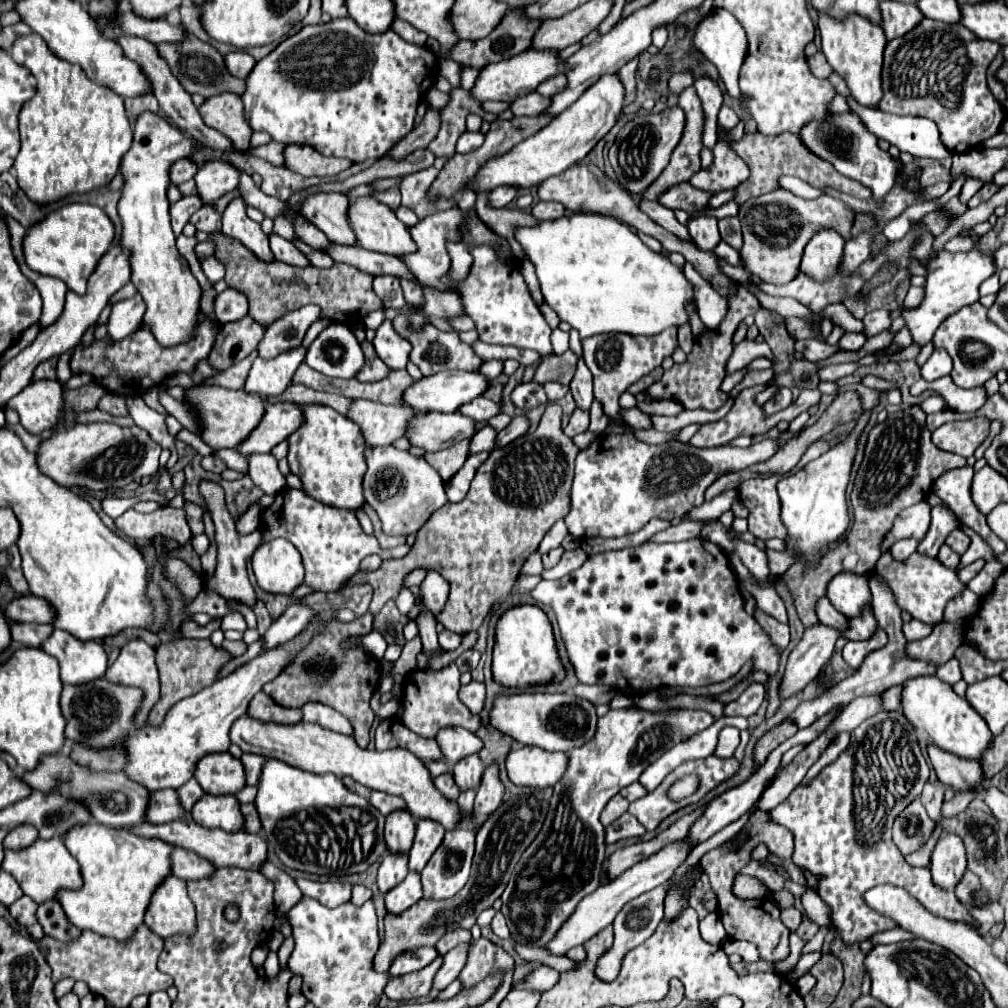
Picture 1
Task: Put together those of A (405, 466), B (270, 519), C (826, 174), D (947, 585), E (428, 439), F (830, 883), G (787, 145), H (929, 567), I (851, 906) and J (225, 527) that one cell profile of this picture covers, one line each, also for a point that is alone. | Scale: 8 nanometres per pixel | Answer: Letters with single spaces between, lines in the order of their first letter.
A
B
C G
D H
E
F I
J

